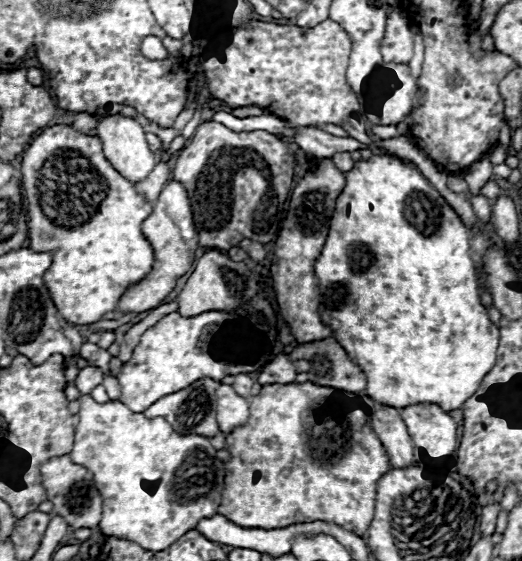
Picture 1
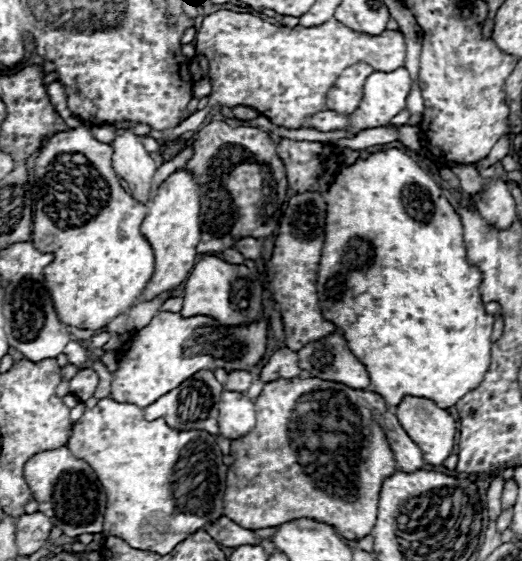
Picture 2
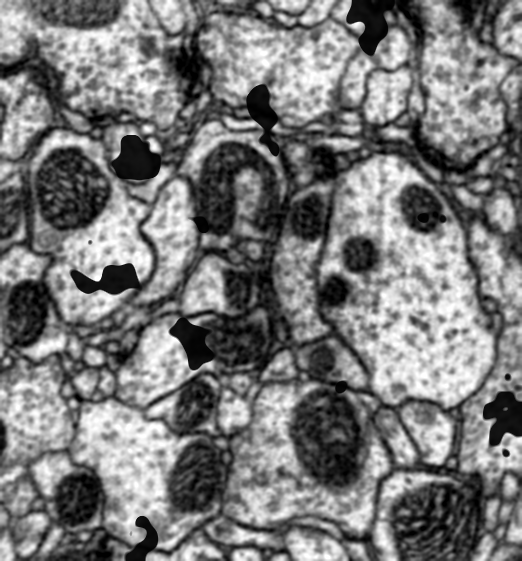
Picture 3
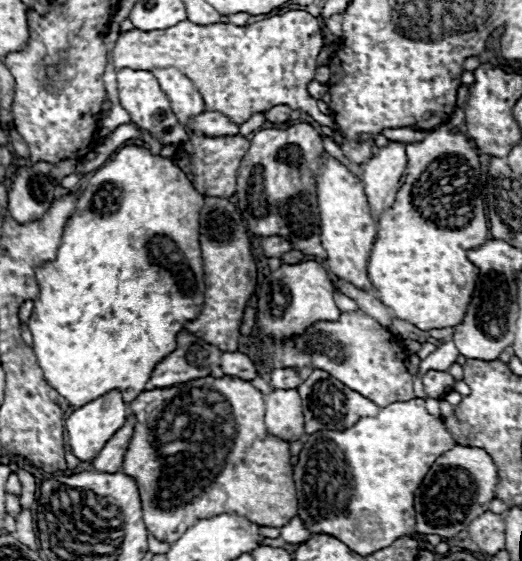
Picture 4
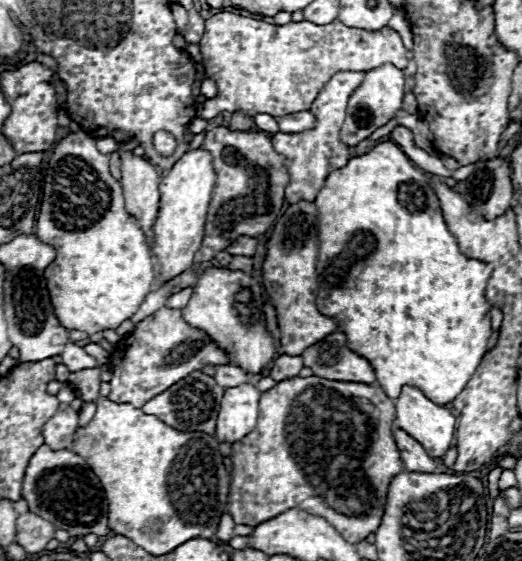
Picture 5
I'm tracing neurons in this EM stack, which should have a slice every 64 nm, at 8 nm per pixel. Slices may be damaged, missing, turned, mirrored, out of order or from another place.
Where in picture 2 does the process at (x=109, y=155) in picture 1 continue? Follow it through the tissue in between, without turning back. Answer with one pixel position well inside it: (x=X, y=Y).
(x=134, y=164)

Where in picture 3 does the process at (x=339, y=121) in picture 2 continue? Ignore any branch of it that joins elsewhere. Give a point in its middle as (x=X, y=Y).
(x=347, y=123)

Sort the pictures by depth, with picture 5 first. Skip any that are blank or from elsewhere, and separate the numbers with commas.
5, 4, 2, 3, 1

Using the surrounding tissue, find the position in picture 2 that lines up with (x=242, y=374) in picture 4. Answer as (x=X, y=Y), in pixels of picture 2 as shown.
(x=279, y=374)

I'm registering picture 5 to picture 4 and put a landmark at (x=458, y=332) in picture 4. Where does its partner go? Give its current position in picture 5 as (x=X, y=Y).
(x=63, y=332)

